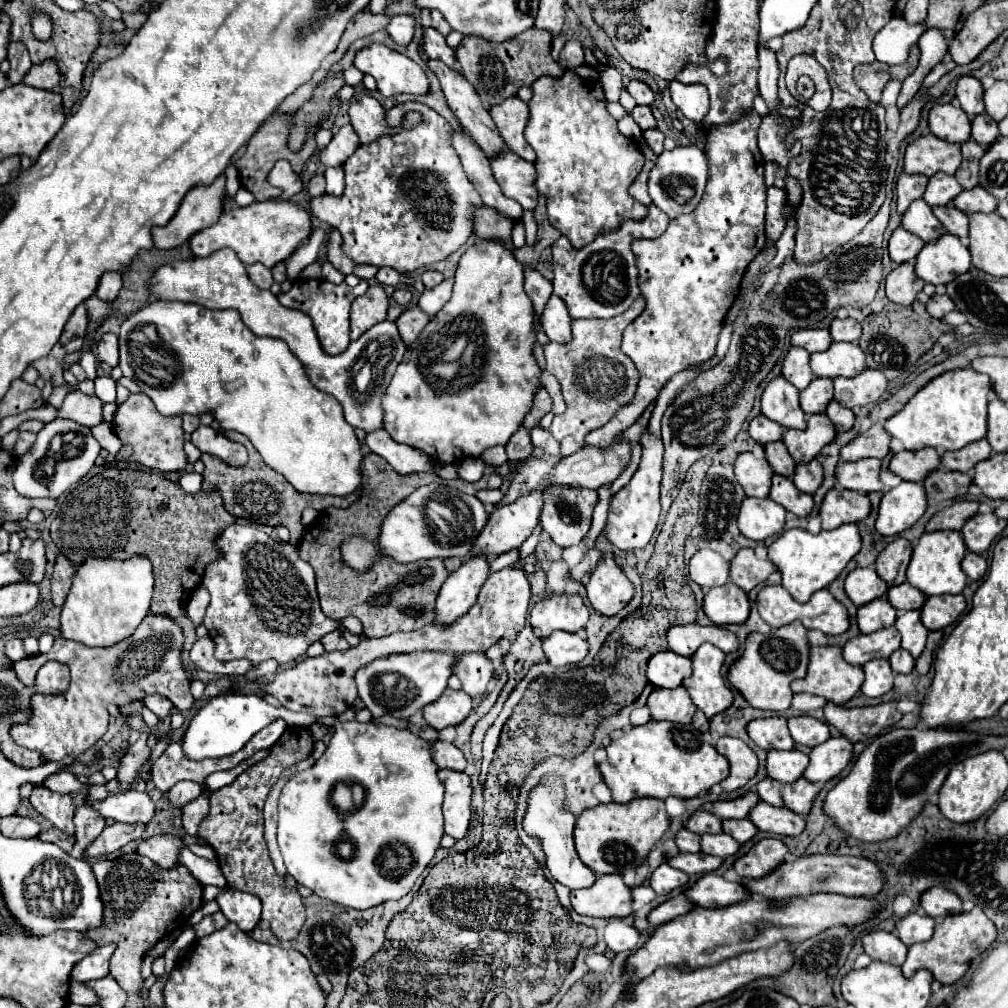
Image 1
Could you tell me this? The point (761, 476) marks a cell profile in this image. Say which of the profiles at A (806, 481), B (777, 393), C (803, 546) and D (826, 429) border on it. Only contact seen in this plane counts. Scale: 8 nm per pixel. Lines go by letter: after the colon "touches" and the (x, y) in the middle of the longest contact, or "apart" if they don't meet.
A: apart
B: apart
C: apart
D: apart

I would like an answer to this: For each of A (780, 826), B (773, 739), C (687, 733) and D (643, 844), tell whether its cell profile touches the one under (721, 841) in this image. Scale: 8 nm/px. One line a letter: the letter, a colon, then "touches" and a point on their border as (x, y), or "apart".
A: apart
B: apart
C: apart
D: apart

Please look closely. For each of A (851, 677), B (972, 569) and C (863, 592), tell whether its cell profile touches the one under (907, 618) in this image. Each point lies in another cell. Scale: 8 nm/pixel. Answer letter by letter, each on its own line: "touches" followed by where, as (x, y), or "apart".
A: apart
B: apart
C: apart

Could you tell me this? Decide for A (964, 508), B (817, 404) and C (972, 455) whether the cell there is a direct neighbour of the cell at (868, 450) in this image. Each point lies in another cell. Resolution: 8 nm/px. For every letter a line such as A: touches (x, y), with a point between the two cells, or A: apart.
A: apart
B: apart
C: apart

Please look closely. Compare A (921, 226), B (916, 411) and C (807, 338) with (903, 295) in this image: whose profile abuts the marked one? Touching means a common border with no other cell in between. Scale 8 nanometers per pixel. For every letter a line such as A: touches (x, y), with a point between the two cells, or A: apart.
A: apart
B: apart
C: apart

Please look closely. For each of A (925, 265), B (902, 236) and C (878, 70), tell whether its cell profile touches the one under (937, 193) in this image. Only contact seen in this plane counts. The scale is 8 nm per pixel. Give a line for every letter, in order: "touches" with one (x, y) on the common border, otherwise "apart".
A: apart
B: apart
C: apart

